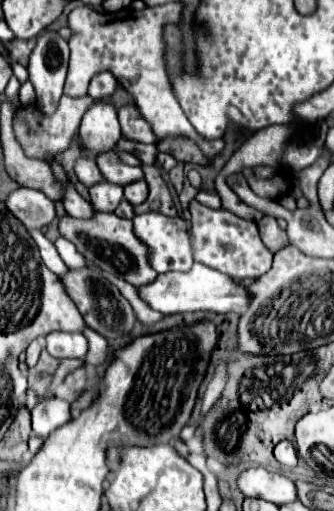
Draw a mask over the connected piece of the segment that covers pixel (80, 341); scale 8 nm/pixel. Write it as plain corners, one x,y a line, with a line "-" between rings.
50,333
46,351
56,359
82,359
88,351
88,341
82,333

